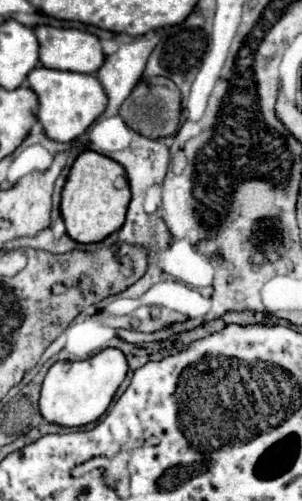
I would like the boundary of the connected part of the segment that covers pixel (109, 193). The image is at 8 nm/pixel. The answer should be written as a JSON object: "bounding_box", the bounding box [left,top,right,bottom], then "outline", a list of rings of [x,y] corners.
{"bounding_box":[60,150,130,244],"outline":[[[84,150],[72,164],[70,174],[66,178],[66,186],[62,190],[60,214],[64,218],[66,232],[76,242],[82,244],[100,242],[124,224],[128,204],[130,204],[130,186],[128,176],[124,174],[124,166],[94,150]]]}

